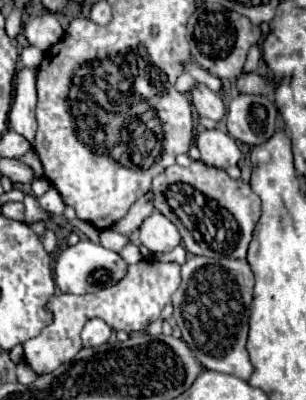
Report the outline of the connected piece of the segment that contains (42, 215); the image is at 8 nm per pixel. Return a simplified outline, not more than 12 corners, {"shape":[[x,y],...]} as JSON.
{"shape":[[26,195],[24,223],[40,223],[48,213],[36,197]]}

